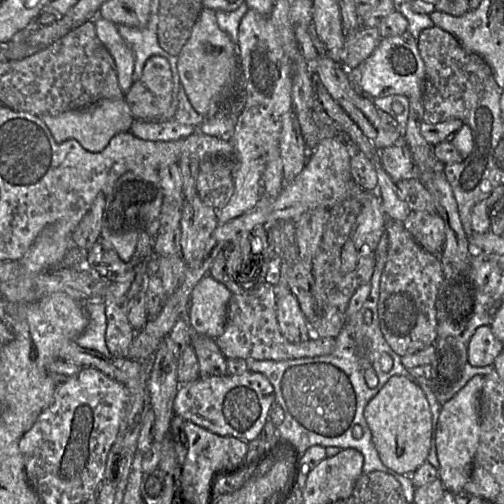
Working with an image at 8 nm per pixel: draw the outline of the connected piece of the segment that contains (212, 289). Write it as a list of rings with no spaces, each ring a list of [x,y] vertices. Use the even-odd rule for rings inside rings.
[[[208,275],[194,287],[186,313],[191,329],[216,339],[225,328],[227,308],[232,293]]]

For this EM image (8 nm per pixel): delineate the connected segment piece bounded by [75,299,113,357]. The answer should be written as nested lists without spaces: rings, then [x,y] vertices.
[[[100,299],[88,300],[85,301],[84,308],[89,322],[75,343],[82,348],[97,351],[105,357],[113,357],[105,342],[107,328],[105,304]]]

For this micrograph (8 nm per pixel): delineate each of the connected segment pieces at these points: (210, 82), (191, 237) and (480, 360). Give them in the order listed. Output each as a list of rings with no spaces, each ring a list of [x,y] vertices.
[[[204,7],[194,24],[191,36],[177,55],[181,84],[194,109],[206,119],[221,108],[221,93],[236,75],[238,53],[236,43],[220,28],[213,9]]]
[[[197,192],[190,203],[184,203],[180,255],[189,268],[201,264],[206,244],[219,224],[218,210],[205,205]]]
[[[480,326],[471,337],[468,346],[468,363],[474,367],[492,365],[503,349],[502,342],[489,326]]]

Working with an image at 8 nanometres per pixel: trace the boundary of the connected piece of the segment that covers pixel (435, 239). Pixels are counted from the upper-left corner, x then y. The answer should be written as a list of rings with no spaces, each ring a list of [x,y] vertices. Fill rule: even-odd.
[[[412,212],[403,225],[421,248],[440,257],[445,241],[445,223],[437,212]]]

